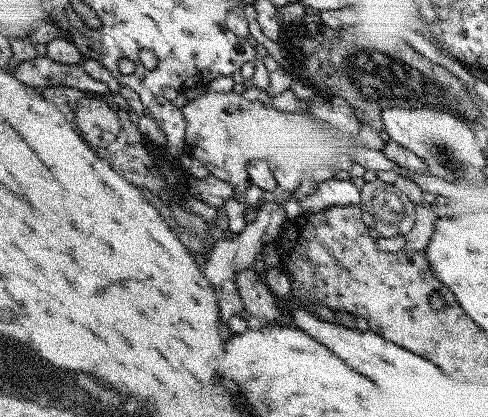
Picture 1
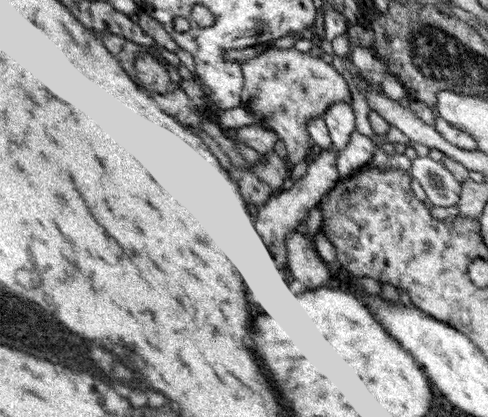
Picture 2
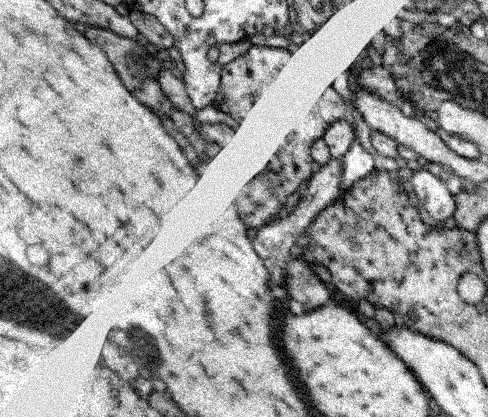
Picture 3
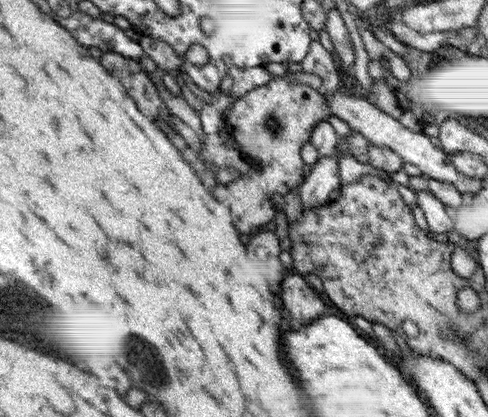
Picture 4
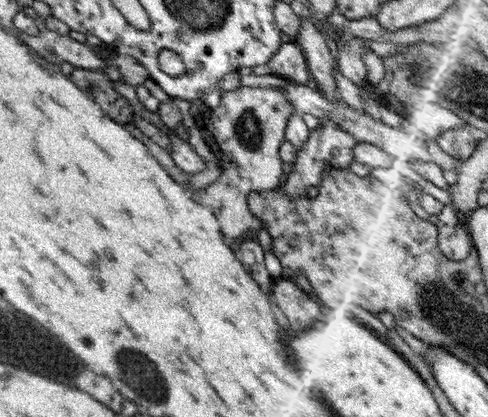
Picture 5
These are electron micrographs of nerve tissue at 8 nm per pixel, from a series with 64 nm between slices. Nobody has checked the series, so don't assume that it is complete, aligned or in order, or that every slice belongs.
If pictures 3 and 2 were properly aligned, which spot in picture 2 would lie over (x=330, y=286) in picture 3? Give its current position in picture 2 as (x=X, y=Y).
(x=334, y=267)

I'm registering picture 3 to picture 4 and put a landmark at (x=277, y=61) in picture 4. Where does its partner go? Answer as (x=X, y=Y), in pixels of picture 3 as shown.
(x=258, y=31)

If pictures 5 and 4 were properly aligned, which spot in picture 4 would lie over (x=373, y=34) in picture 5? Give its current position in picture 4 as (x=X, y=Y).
(x=402, y=39)

